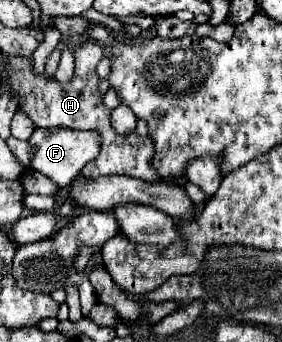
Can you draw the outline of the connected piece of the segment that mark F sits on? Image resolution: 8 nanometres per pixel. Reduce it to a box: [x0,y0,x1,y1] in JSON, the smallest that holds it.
[30,128,100,188]

